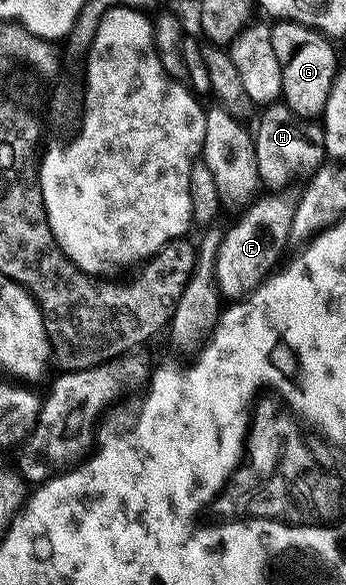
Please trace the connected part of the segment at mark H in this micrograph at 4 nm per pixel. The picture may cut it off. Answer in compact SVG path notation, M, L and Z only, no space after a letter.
M284 101L265 104L261 108L258 128L253 128L256 169L261 186L266 189L282 189L293 179L301 180L327 162L324 133L321 122L300 117Z

